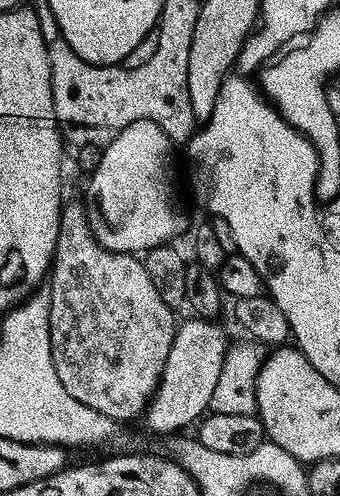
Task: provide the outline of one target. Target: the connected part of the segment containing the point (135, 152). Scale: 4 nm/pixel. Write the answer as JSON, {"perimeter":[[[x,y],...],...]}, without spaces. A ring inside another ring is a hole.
{"perimeter":[[[143,119],[126,125],[108,140],[100,153],[100,164],[90,172],[92,184],[88,191],[96,202],[88,212],[88,224],[92,226],[92,235],[108,251],[121,253],[146,253],[155,247],[173,242],[180,231],[180,215],[172,204],[172,175],[168,172],[168,134],[154,121]]]}

